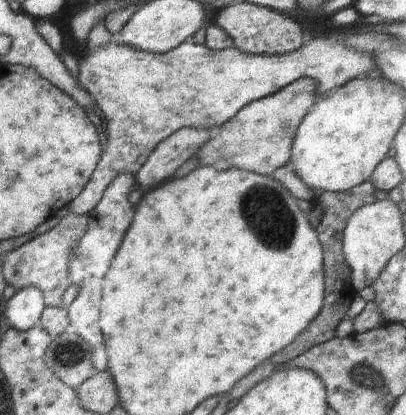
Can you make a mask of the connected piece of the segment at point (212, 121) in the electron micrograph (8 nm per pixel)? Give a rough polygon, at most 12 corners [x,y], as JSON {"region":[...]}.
{"region":[[353,31],[273,56],[115,38],[77,81],[107,119],[88,215],[181,127],[220,127],[302,78],[326,95],[376,73]]}

